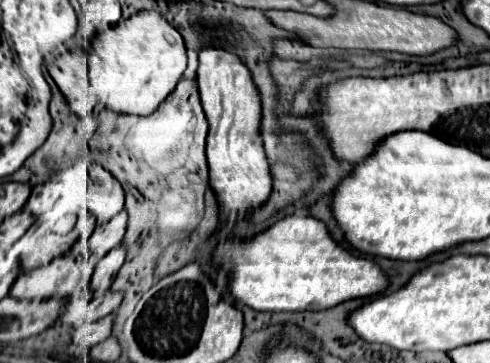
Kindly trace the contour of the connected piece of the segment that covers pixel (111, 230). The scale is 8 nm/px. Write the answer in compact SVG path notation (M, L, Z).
M122 210L108 224L104 224L104 230L98 230L96 234L92 234L92 238L88 242L88 250L94 260L104 258L104 254L108 254L108 250L116 248L122 242L124 232L126 232L126 220L128 220L128 216Z

